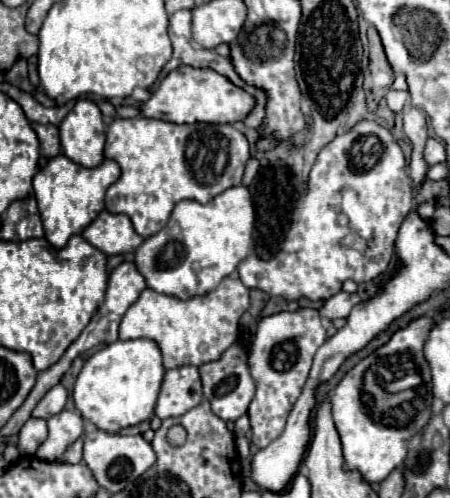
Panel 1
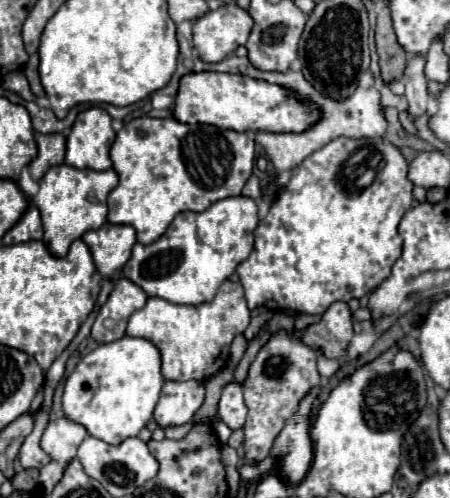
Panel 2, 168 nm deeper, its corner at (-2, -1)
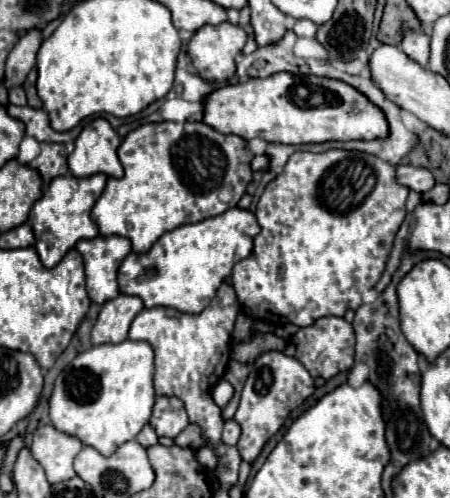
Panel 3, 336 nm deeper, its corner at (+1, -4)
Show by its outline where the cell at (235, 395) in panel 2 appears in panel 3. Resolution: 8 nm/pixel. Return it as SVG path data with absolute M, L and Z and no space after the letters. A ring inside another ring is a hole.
M233 419L225 421L225 427L223 427L223 437L221 437L221 441L223 441L225 445L237 445L237 441L239 441L239 435L241 435L241 427L237 427L237 423L235 423Z

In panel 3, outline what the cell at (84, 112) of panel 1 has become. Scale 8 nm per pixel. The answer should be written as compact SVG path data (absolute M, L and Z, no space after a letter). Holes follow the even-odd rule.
M105 119L91 121L75 141L75 151L69 155L69 169L75 177L103 173L107 177L123 177L123 167L117 157L121 137Z

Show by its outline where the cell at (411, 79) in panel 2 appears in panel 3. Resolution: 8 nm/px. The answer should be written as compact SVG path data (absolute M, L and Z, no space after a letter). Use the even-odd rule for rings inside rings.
M405 31L403 41L401 41L401 49L411 59L415 59L423 67L427 67L427 63L429 63L429 35L427 33L423 33L423 31Z

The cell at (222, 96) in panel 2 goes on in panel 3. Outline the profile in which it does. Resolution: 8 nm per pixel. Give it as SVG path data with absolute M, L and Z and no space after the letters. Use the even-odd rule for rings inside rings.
M277 73L267 79L249 79L237 85L225 85L213 91L205 101L203 123L211 125L221 133L241 135L243 139L265 139L267 143L287 143L287 145L303 145L303 143L325 143L325 141L373 141L387 139L389 121L385 113L373 105L363 93L355 87L347 85L339 79L317 77L317 75L293 75L293 73Z

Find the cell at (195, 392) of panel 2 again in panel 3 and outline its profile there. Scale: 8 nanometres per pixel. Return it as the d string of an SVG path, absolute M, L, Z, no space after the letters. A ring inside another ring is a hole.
M157 397L153 405L153 415L149 425L159 437L177 437L187 425L187 411L177 397Z

